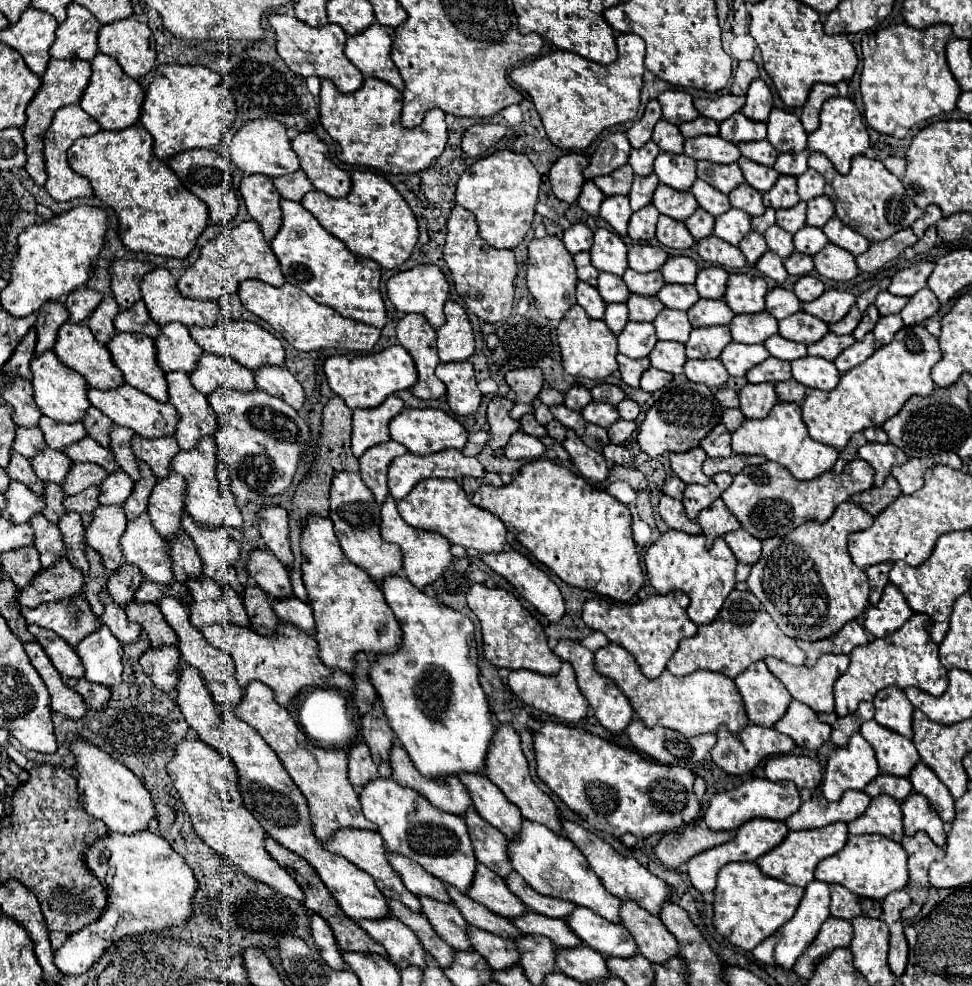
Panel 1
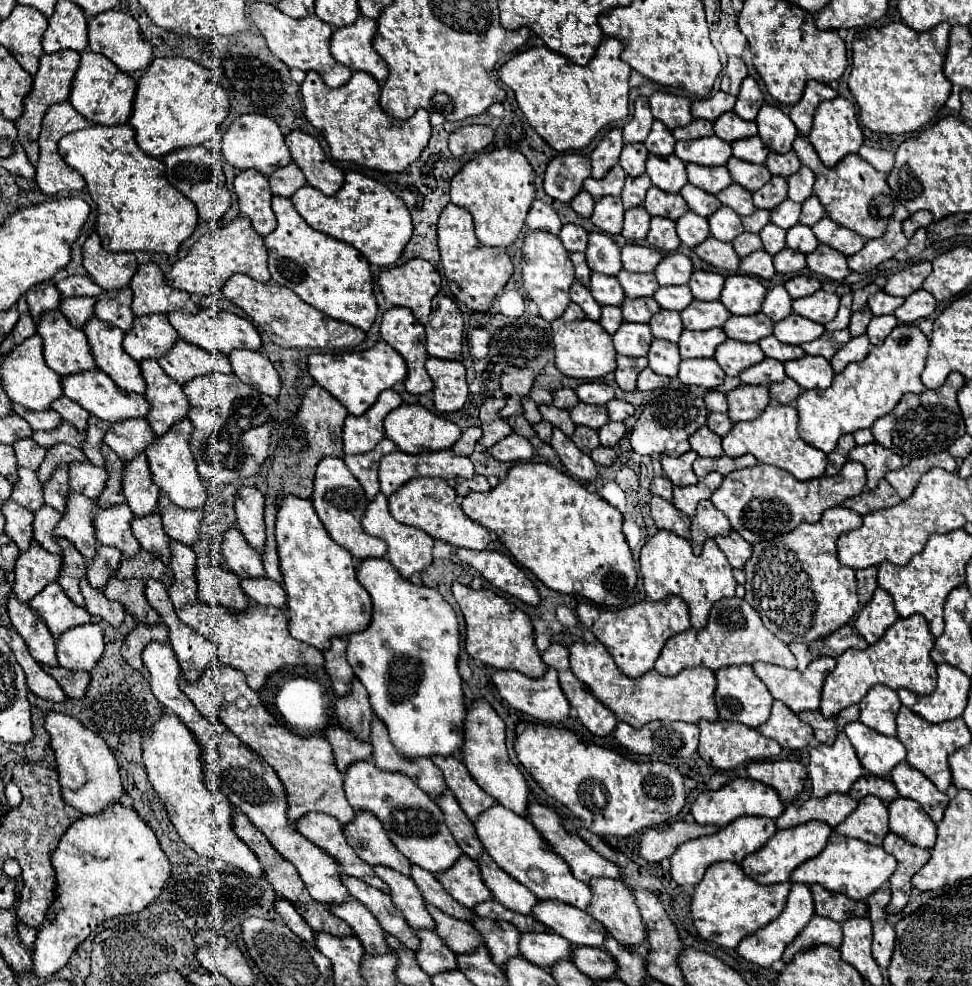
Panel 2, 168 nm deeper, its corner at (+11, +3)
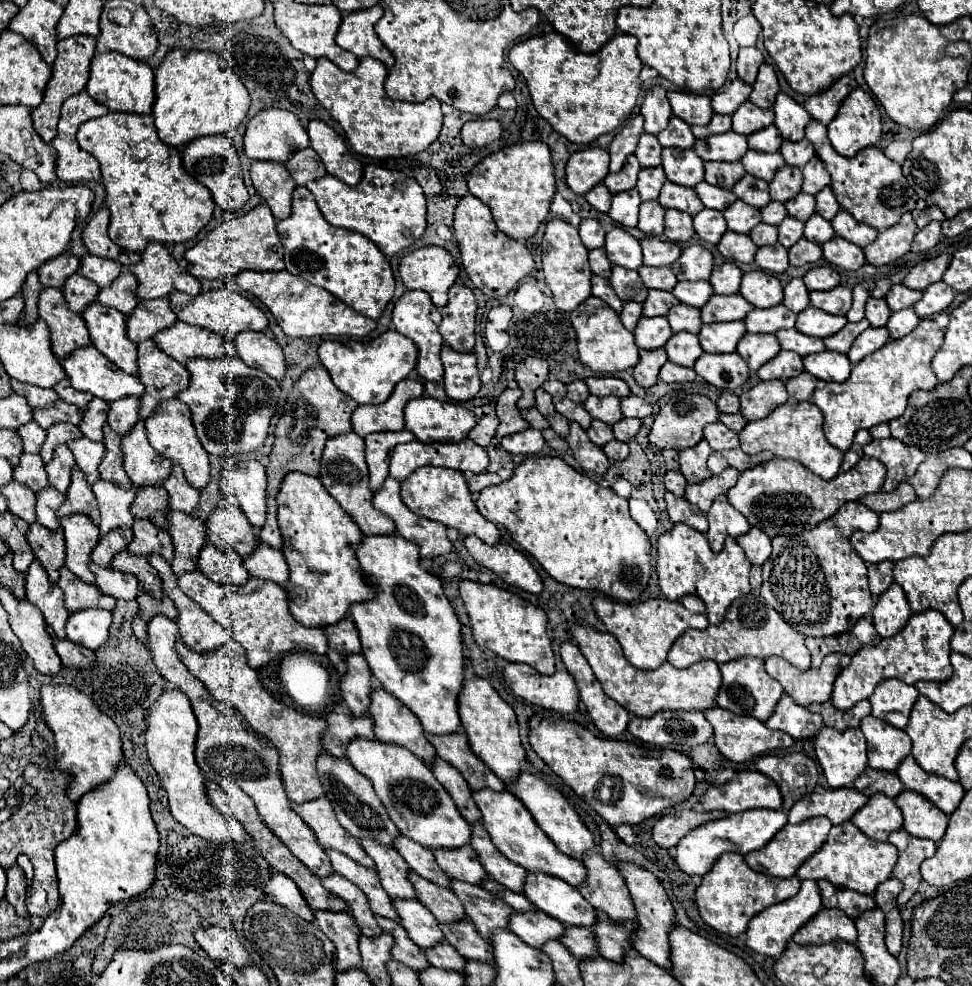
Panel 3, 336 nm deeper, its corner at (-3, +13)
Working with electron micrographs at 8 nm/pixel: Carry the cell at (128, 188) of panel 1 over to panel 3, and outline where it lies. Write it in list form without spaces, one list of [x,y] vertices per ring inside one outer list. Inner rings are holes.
[[[108,113],[82,123],[76,137],[80,147],[100,163],[110,209],[108,235],[118,247],[140,253],[148,241],[190,241],[212,219],[216,205],[210,191],[184,171],[178,149],[158,139],[152,115]]]

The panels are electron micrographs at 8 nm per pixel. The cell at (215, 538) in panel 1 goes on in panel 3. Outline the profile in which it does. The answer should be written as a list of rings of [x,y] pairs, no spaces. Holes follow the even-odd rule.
[[[178,465],[172,467],[172,473],[166,479],[164,489],[170,495],[170,507],[174,511],[188,513],[188,515],[192,515],[196,511],[196,505],[200,501],[200,491],[194,489],[192,485],[188,485],[188,481],[184,479],[182,467],[178,467]]]

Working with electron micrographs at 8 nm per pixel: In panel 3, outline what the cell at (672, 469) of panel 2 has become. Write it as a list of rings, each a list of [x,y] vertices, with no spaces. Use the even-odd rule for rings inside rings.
[[[702,439],[696,447],[680,451],[680,473],[686,477],[688,483],[698,483],[712,475],[706,467],[706,459],[710,453],[712,449],[706,439]]]

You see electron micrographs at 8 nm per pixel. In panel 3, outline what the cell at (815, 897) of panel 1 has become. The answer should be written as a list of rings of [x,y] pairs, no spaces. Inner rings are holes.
[[[812,879],[802,881],[802,887],[800,887],[798,895],[794,895],[792,899],[786,899],[784,903],[766,907],[762,913],[752,917],[752,921],[750,921],[748,929],[746,929],[748,947],[754,949],[756,953],[762,953],[762,955],[778,959],[784,953],[784,949],[786,949],[788,941],[792,939],[792,935],[802,925],[806,925],[820,911],[820,907],[822,907],[822,899],[820,899],[820,889],[816,887],[816,881],[812,881]]]

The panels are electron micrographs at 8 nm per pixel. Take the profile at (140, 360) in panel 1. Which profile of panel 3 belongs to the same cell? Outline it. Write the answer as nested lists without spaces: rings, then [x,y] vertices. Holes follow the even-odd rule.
[[[92,303],[82,313],[88,331],[92,335],[92,345],[104,353],[116,367],[138,377],[136,345],[126,335],[126,315],[114,307],[102,303]]]

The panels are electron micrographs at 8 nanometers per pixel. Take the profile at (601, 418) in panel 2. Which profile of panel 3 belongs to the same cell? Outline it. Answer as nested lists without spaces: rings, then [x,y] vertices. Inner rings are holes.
[[[590,395],[584,403],[584,409],[594,417],[600,419],[604,423],[618,423],[622,419],[622,411],[620,411],[620,399],[618,397],[594,397]]]

